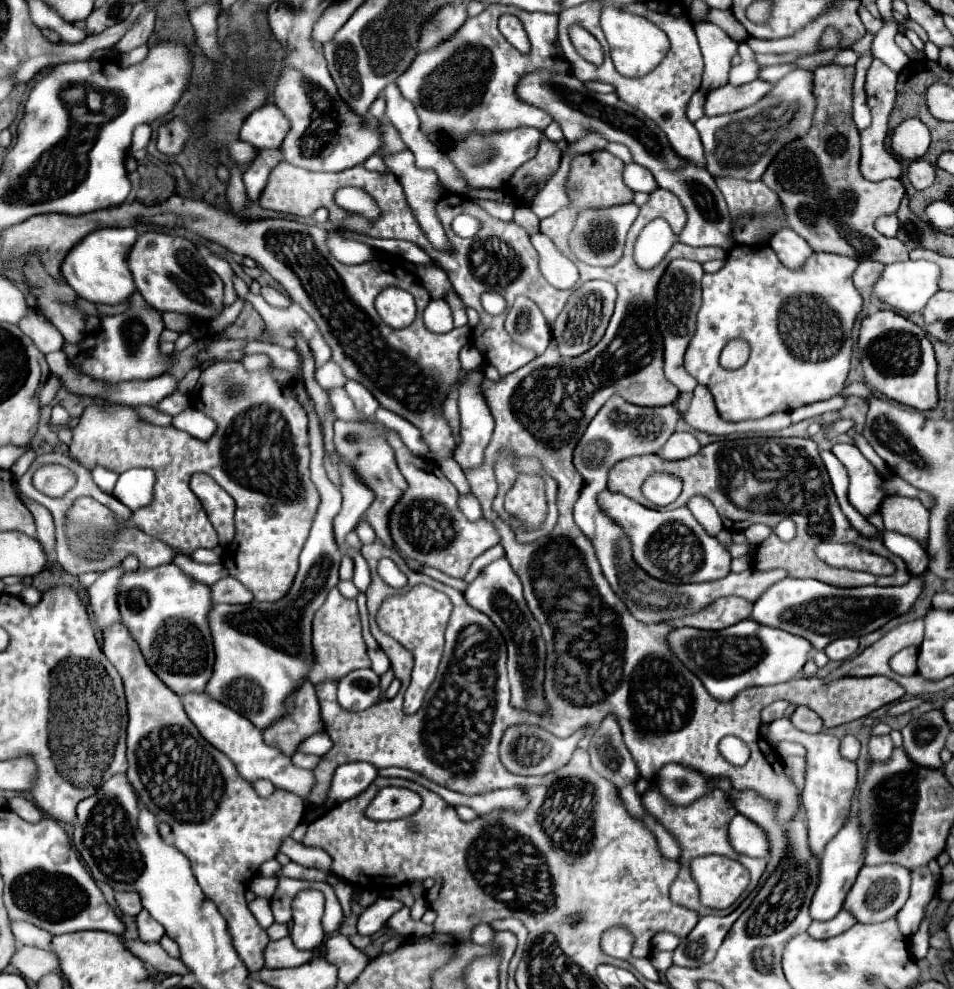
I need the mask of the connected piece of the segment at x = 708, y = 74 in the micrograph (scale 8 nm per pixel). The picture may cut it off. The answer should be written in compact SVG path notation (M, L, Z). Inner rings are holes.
M705 24L705 30L695 30L701 54L705 58L705 72L701 90L709 92L713 88L727 84L727 74L731 68L731 58L737 54L737 44L721 28Z

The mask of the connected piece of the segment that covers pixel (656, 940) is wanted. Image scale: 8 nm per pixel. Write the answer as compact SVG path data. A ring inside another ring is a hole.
M661 932L661 934L653 936L653 950L669 950L671 952L677 948L677 944L679 944L679 938L675 934Z

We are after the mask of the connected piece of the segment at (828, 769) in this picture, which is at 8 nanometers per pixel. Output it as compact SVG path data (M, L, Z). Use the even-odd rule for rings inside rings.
M779 718L769 724L767 730L769 742L777 744L781 740L797 742L807 748L807 776L805 776L805 788L803 788L803 808L807 812L807 830L809 830L809 850L813 854L821 856L827 842L839 832L839 828L845 824L849 810L851 810L851 798L857 788L857 766L855 762L849 762L841 758L839 754L839 738L819 732L819 734L807 734L797 730L789 718Z

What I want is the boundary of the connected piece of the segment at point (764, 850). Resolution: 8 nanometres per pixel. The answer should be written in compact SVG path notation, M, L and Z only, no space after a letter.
M735 814L735 818L729 822L729 842L739 854L757 858L769 856L767 832L743 814Z

